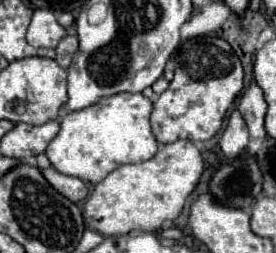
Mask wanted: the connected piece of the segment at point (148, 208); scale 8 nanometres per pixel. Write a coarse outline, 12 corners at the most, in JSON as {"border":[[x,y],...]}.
{"border":[[190,140],[122,164],[82,205],[102,236],[162,230],[196,188]]}

